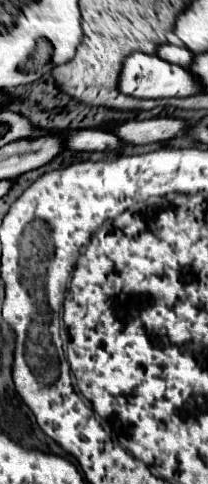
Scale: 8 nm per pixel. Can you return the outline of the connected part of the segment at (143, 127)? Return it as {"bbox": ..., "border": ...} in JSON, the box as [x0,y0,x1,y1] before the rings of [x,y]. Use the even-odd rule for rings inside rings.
{"bbox":[113,117,187,145],"border":[[[157,117],[149,121],[127,121],[119,125],[113,133],[121,137],[127,145],[147,145],[147,143],[159,143],[169,141],[183,133],[187,121],[171,119],[171,117]]]}

